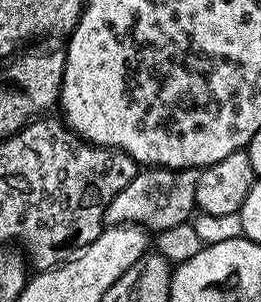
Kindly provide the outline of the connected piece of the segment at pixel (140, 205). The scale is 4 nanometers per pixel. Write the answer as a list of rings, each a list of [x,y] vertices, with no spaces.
[[[150,167],[137,170],[134,181],[122,189],[104,208],[104,219],[109,224],[137,223],[149,233],[159,233],[166,229],[174,229],[174,225],[182,225],[193,218],[196,211],[196,179],[197,172],[189,169],[186,171],[170,171],[167,167]]]

